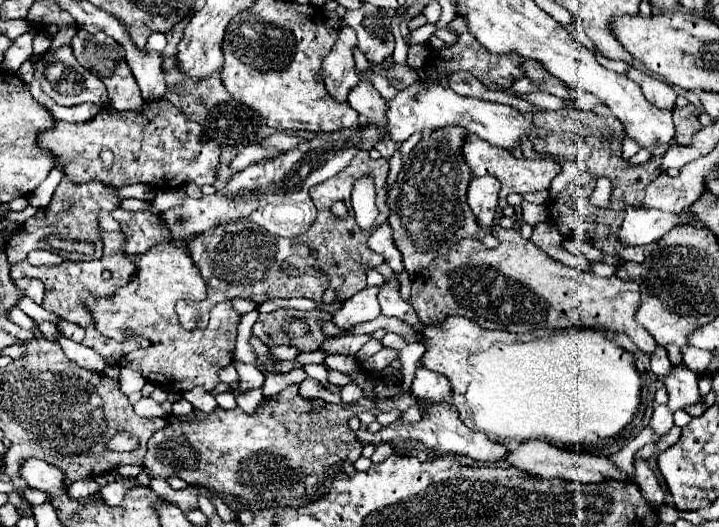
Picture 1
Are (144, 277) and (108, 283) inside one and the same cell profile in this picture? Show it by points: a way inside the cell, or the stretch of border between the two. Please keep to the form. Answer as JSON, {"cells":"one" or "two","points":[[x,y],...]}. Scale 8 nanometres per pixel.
{"cells":"two","points":[[82,292],[89,291],[103,297],[114,294],[115,290],[126,286],[137,271],[136,264],[129,260],[128,255]]}

